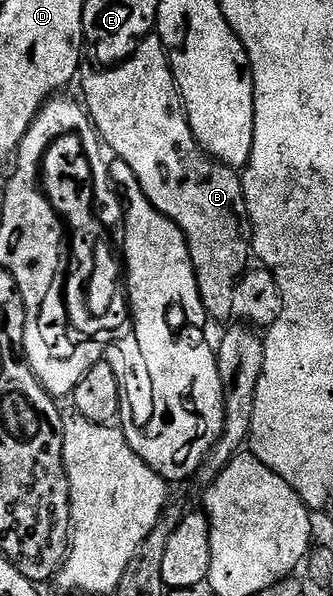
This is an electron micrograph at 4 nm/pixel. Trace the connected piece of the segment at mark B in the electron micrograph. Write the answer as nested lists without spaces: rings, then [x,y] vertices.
[[[158,35],[143,37],[134,45],[133,51],[126,59],[99,71],[103,72],[91,72],[87,77],[82,77],[84,80],[81,100],[100,141],[108,149],[111,147],[115,151],[114,155],[123,160],[129,170],[133,170],[145,198],[149,198],[152,206],[168,216],[183,231],[208,317],[212,321],[225,319],[227,315],[232,315],[235,286],[248,267],[247,259],[250,261],[253,256],[251,220],[247,217],[247,203],[240,173],[208,156],[195,140],[187,121],[187,111],[183,109],[183,100],[179,96],[179,87],[175,85],[171,73],[171,63]]]

